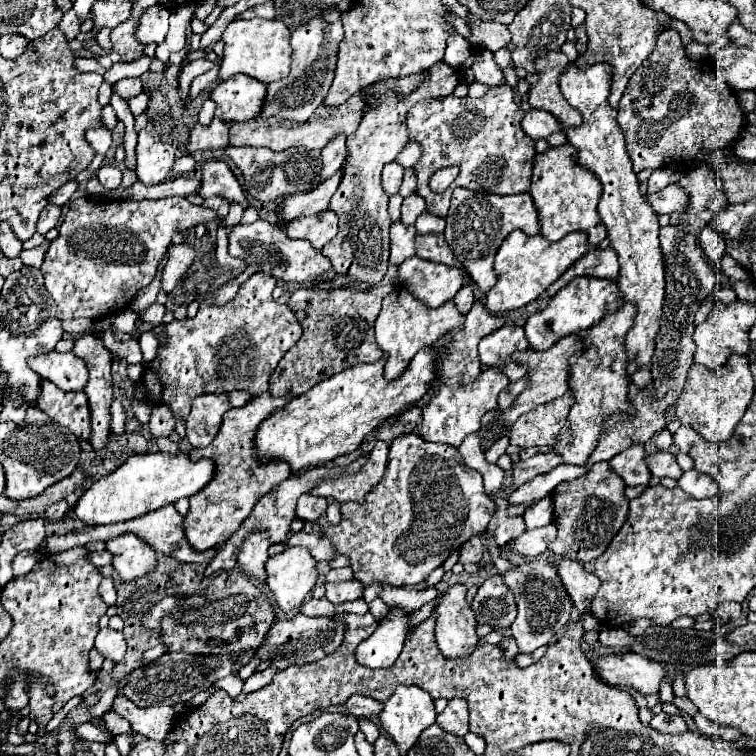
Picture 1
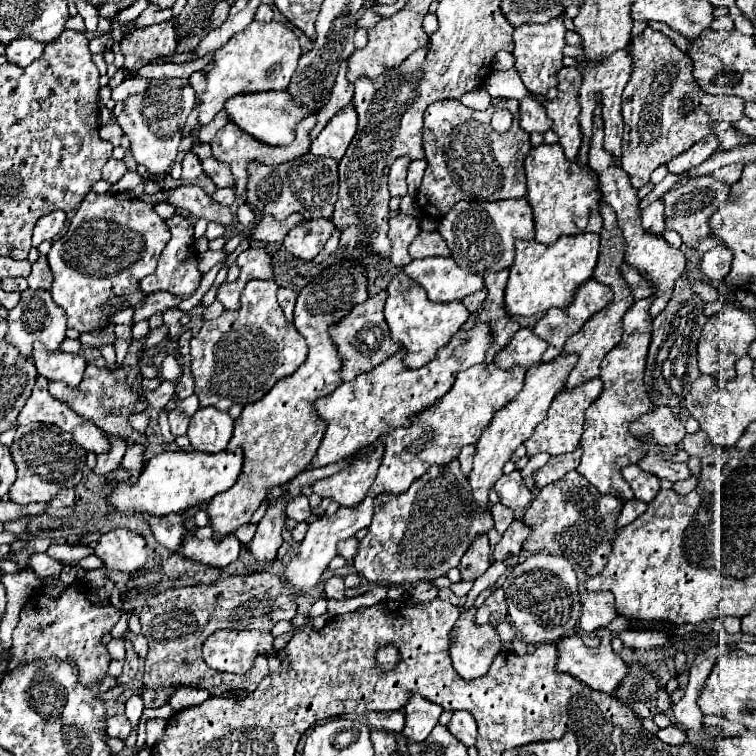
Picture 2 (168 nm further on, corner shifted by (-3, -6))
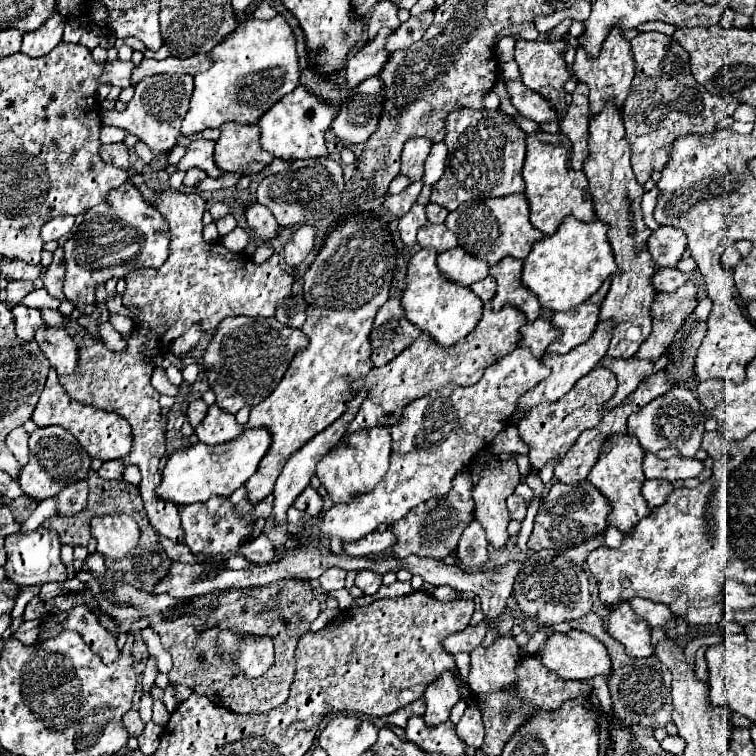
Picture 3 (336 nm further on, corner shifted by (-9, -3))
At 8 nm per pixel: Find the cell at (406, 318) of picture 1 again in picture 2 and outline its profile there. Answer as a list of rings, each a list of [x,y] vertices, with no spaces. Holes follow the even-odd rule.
[[[403,270],[395,274],[395,278],[387,286],[387,302],[385,302],[385,320],[391,328],[393,340],[401,342],[403,348],[407,350],[405,364],[409,368],[421,368],[427,362],[431,362],[437,356],[437,350],[449,344],[449,338],[461,330],[461,326],[467,322],[471,312],[461,304],[461,302],[449,302],[449,304],[439,304],[431,302],[427,298],[427,292],[413,280],[409,278]]]

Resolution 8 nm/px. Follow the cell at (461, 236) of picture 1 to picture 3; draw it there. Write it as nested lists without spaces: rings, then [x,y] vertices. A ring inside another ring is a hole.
[[[523,193],[507,195],[499,199],[483,199],[483,201],[467,201],[461,203],[455,211],[451,211],[445,219],[445,225],[457,235],[459,245],[469,251],[469,255],[487,261],[489,267],[499,263],[503,257],[525,259],[531,251],[533,243],[543,239],[543,233],[535,229],[529,221],[529,203]]]

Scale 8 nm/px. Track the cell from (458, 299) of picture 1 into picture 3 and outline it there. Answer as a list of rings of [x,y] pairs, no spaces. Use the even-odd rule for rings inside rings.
[[[485,277],[483,281],[477,281],[471,285],[471,291],[483,301],[483,303],[489,303],[495,295],[495,289],[497,289],[497,283],[493,277]]]

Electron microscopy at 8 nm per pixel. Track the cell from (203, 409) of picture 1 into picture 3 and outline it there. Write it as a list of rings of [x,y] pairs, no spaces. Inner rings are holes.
[[[211,405],[205,419],[195,429],[195,433],[201,443],[221,445],[239,437],[243,433],[243,425],[237,423],[235,415],[221,411],[217,405]]]

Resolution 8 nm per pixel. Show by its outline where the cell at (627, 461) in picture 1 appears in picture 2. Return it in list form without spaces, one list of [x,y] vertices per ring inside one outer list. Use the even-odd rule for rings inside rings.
[[[637,464],[627,466],[621,472],[623,472],[623,478],[629,482],[629,486],[631,486],[631,490],[633,490],[633,494],[635,494],[637,500],[649,504],[657,496],[659,488],[661,488],[661,482],[653,474],[643,472]]]

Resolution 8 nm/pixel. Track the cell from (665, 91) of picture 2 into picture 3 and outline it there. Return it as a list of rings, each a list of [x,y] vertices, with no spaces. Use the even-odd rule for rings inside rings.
[[[657,31],[639,33],[631,39],[631,47],[635,57],[635,77],[623,103],[623,121],[631,143],[633,173],[643,185],[651,179],[653,171],[663,171],[675,139],[715,131],[715,123],[727,115],[733,115],[741,103],[731,97],[715,97],[703,89],[691,73],[687,51],[679,47],[673,37]]]

